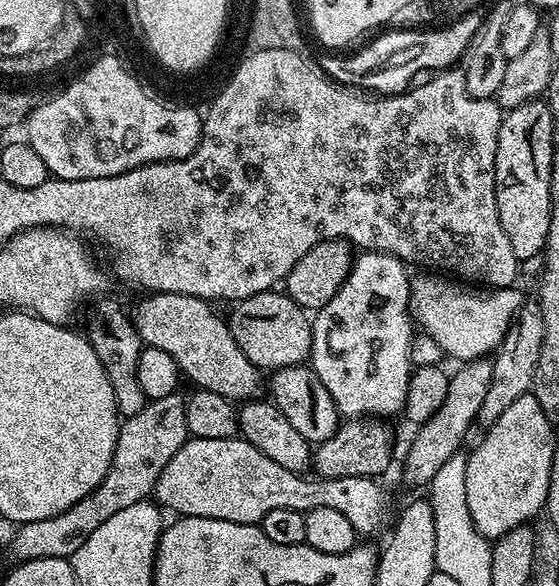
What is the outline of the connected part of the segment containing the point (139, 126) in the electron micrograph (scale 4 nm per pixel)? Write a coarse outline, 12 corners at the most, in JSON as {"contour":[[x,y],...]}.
{"contour":[[110,60],[27,119],[53,178],[190,158],[202,111]]}

